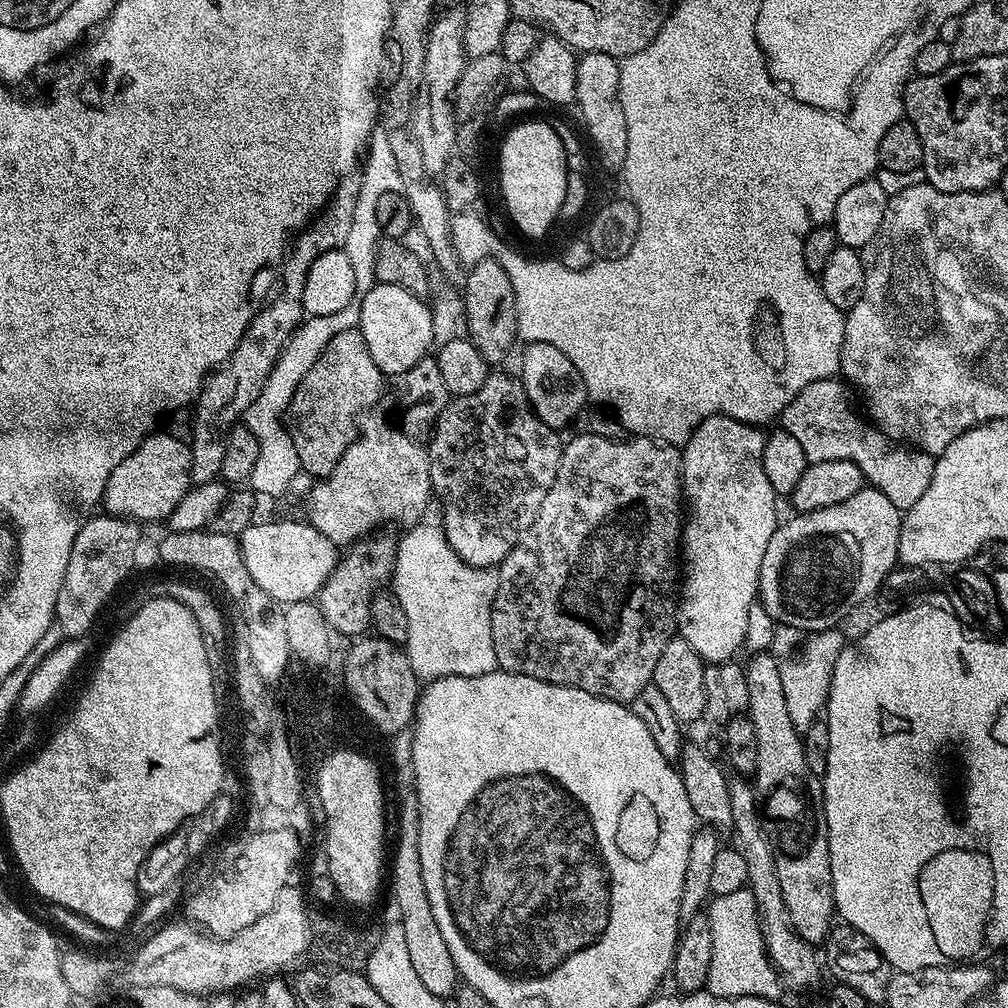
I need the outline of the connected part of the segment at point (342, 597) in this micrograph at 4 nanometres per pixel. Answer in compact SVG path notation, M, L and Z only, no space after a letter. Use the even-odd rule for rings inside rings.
M365 538L363 540L356 541L355 544L351 545L350 552L353 552L356 557L352 561L344 560L344 558L337 559L336 568L330 574L330 578L326 583L320 587L318 593L318 603L322 614L326 618L329 629L333 633L339 634L339 632L345 632L346 635L352 636L351 638L359 637L361 634L369 631L372 622L372 597L377 591L376 588L380 583L385 583L386 577L391 573L393 561L388 560L383 556L383 552L388 554L395 553L397 541L393 540L372 540L376 538Z

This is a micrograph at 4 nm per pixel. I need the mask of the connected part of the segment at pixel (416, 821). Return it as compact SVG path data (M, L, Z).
M408 790L400 796L398 804L399 835L395 841L396 857L390 860L390 876L392 872L392 896L400 907L398 922L406 933L406 947L422 986L430 990L430 994L441 998L451 997L458 987L458 973L454 966L454 958L450 958L450 950L446 950L446 942L442 939L442 930L438 930L438 922L434 922L434 914L430 914L430 902L426 898L426 886L422 882L422 862L418 858L418 838L420 837L420 803L416 800L415 791Z

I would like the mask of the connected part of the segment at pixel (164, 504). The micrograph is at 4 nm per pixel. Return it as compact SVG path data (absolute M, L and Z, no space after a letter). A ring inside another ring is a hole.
M166 430L153 432L129 456L122 458L118 466L114 466L114 474L110 474L104 487L103 511L110 516L123 516L125 520L137 522L167 521L174 506L182 502L193 485L190 478L191 457L189 445L178 442L178 438Z

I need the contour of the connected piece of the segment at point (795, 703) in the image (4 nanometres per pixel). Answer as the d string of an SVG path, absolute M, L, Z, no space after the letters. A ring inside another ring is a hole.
M827 628L825 631L811 633L798 654L780 664L779 677L782 678L786 708L797 731L807 729L827 705L834 666L846 643L846 637L840 631L838 628Z

